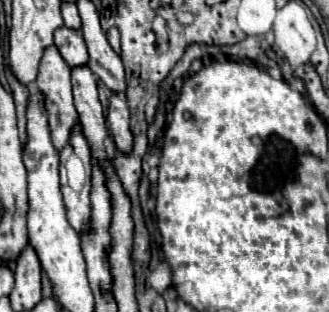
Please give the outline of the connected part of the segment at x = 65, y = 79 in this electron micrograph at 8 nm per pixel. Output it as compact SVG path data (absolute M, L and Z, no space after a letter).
M56 45L44 49L36 87L44 95L44 111L48 115L52 143L56 149L62 149L68 143L72 121L78 121L78 113L72 103L70 65L62 59Z

